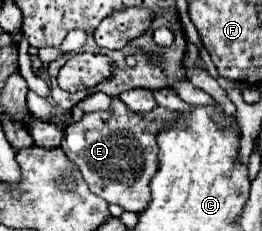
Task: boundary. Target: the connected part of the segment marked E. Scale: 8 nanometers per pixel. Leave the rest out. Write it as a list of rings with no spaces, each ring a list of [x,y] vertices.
[[[112,98],[110,112],[84,114],[78,124],[70,124],[60,148],[80,168],[92,194],[100,196],[108,204],[118,204],[124,210],[140,214],[148,204],[148,198],[152,198],[148,182],[158,170],[156,134],[168,118],[172,118],[172,110],[168,108],[156,106],[144,116],[128,110],[120,98]]]

